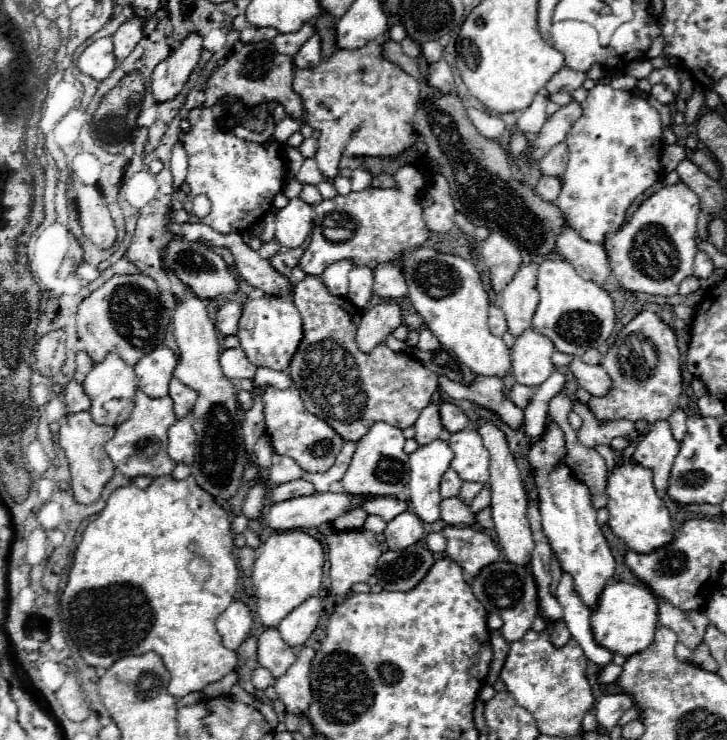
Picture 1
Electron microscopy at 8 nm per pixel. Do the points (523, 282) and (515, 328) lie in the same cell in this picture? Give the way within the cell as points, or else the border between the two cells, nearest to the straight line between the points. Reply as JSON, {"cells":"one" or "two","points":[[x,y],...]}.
{"cells":"one","points":[[514,305]]}

